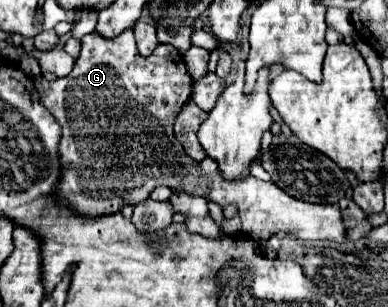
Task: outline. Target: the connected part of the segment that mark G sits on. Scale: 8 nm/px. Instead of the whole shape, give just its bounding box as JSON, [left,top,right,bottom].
[36,30,344,246]

